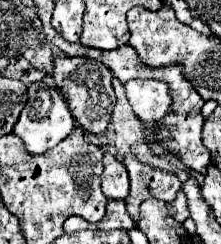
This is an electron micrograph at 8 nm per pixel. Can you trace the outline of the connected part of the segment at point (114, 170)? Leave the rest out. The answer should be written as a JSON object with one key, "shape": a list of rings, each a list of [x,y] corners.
{"shape":[[[104,156],[104,172],[102,172],[102,192],[108,198],[124,200],[128,196],[128,172],[120,160],[114,156]]]}

